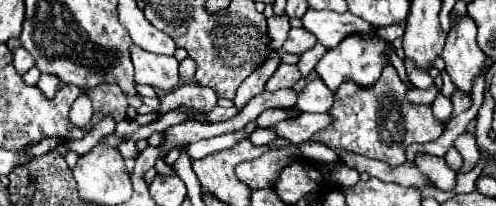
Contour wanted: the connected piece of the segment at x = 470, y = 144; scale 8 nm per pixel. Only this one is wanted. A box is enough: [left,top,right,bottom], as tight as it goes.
[453,133,479,173]

